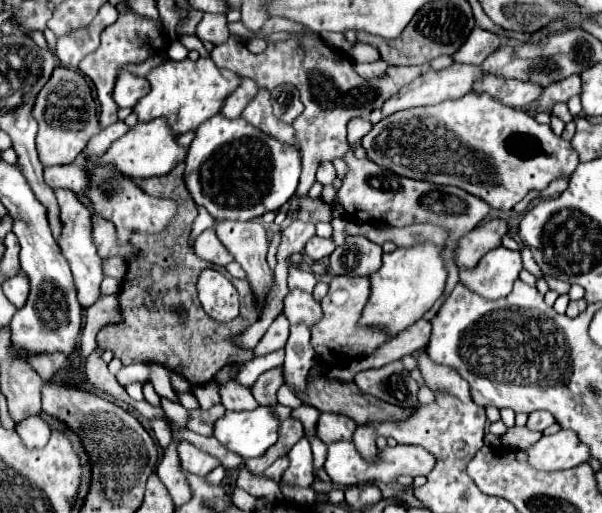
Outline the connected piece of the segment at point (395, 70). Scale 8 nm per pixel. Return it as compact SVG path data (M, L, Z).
M289 33L285 41L269 41L267 49L259 55L251 53L245 45L237 43L233 37L227 43L215 45L211 59L219 69L229 69L239 77L253 79L259 87L275 89L279 83L293 83L301 91L301 101L305 105L303 115L293 123L297 129L299 149L301 149L301 177L297 195L305 197L309 187L315 183L315 173L321 161L333 161L347 153L349 143L345 141L345 125L353 117L367 117L373 109L381 109L383 101L397 93L403 85L411 83L423 73L423 67L389 67L385 77L363 79L355 73L353 61L333 51L321 35L315 33Z

